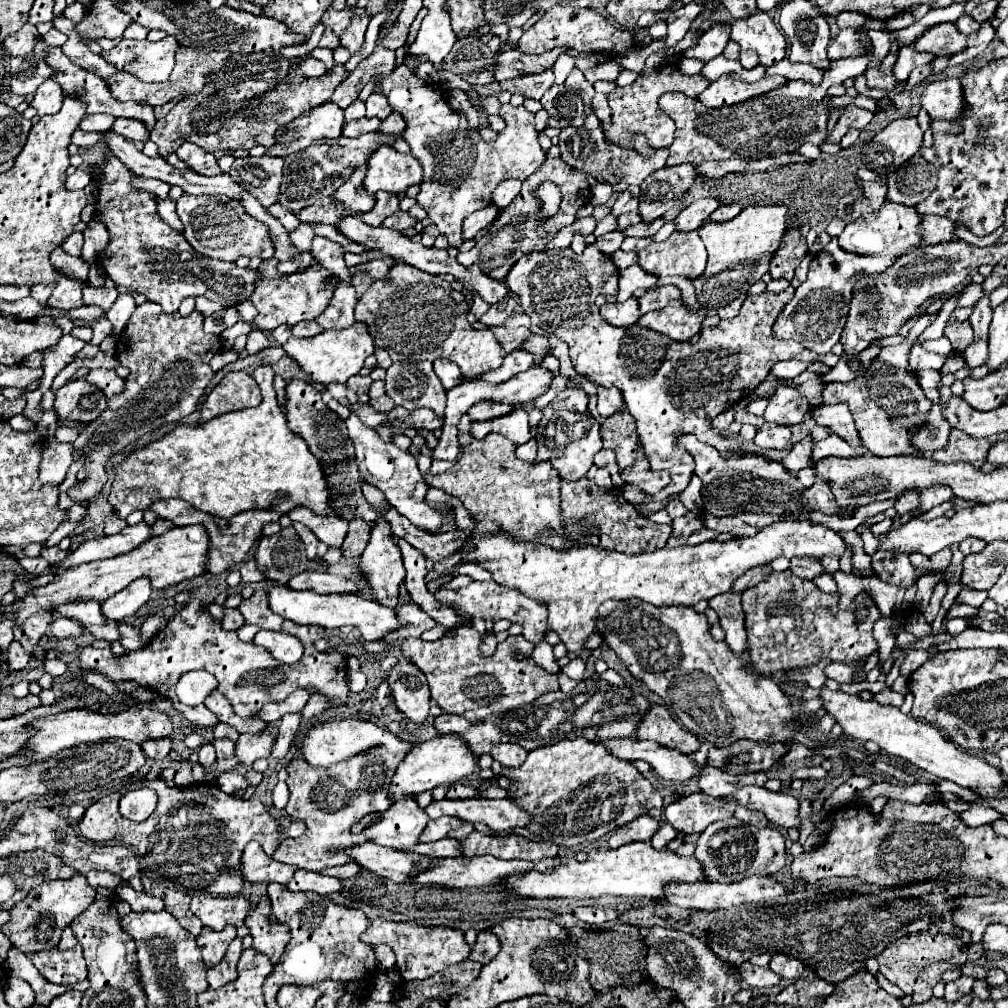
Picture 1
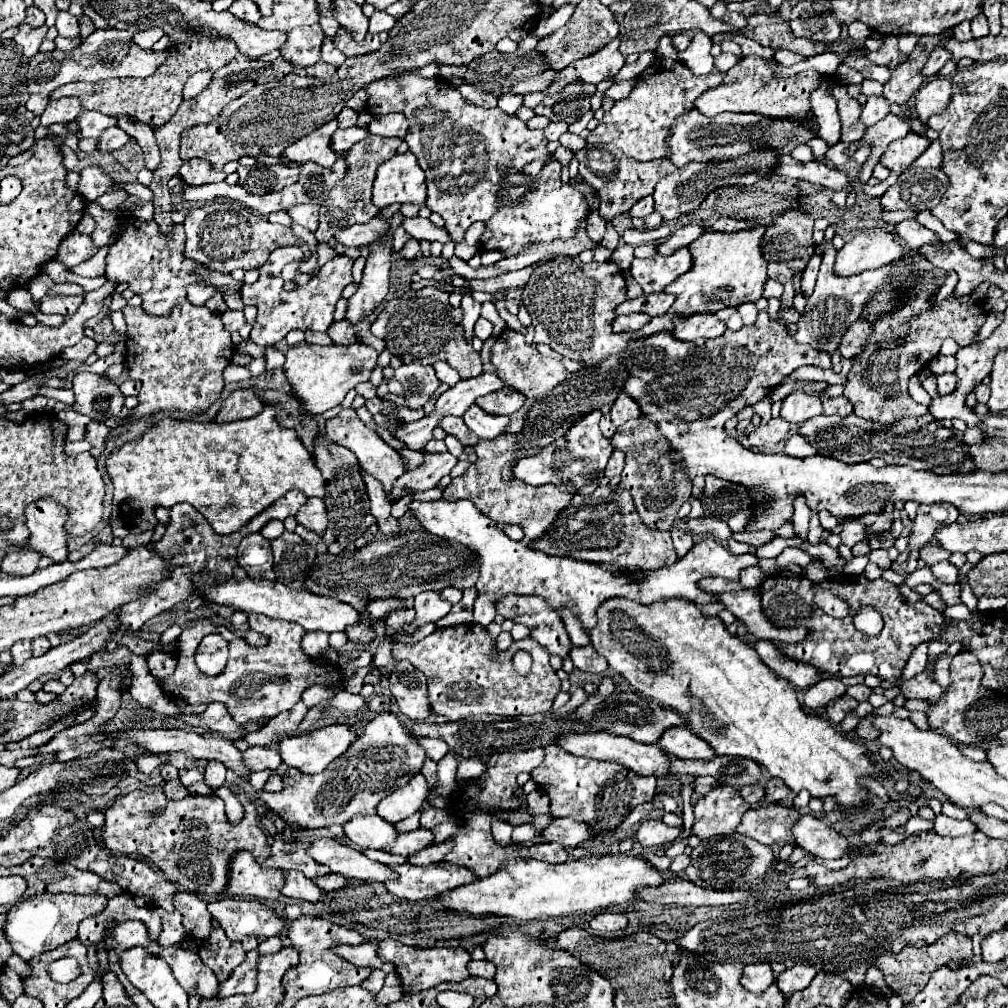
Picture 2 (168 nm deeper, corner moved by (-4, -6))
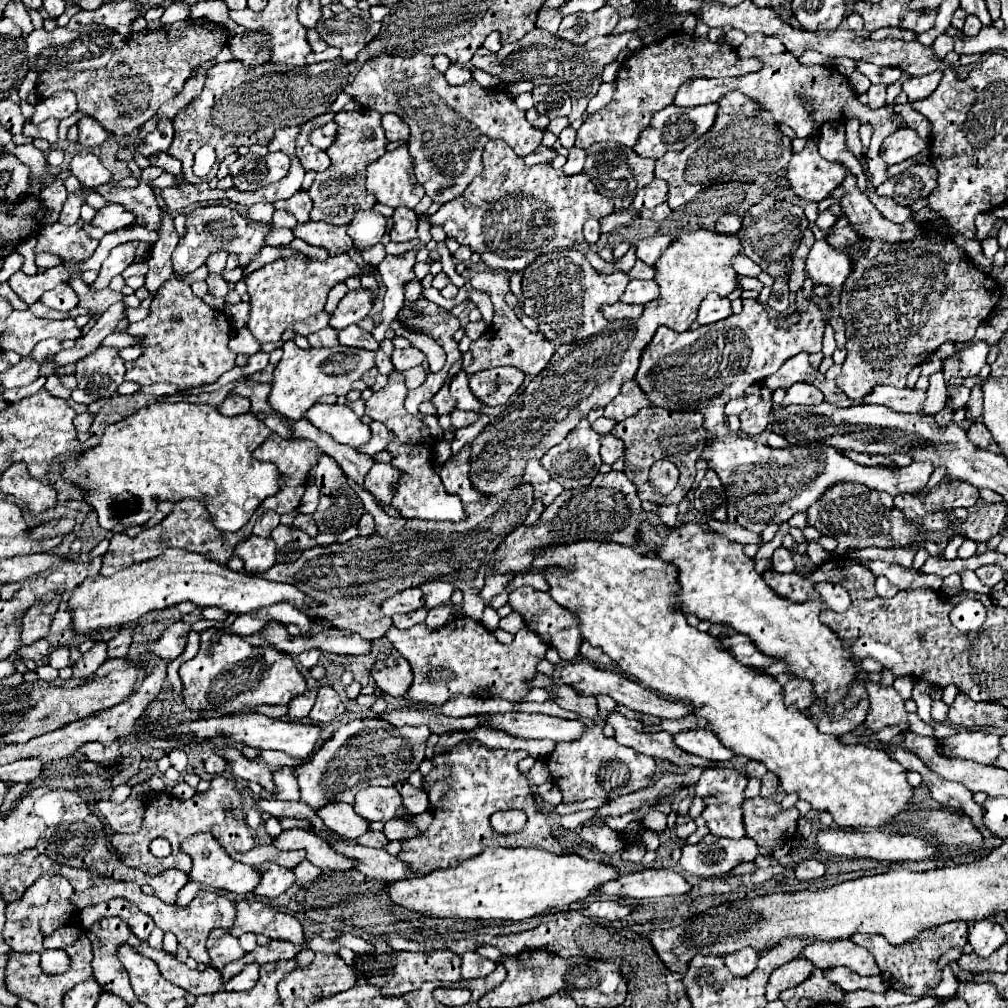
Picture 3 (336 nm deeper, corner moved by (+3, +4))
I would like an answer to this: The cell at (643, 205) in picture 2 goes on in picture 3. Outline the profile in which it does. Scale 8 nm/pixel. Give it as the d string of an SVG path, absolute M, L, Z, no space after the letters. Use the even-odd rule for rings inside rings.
M653 179L647 187L643 187L635 199L633 199L633 209L635 211L641 211L641 209L651 209L651 207L657 207L661 203L667 201L667 183L663 179Z

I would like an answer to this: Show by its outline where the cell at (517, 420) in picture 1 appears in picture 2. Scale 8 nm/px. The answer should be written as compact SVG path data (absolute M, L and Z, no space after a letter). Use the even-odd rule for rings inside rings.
M474 405L474 407L470 407L470 411L466 411L464 423L480 439L496 439L498 435L502 435L506 431L510 417L486 415L486 411L482 411L478 405Z

